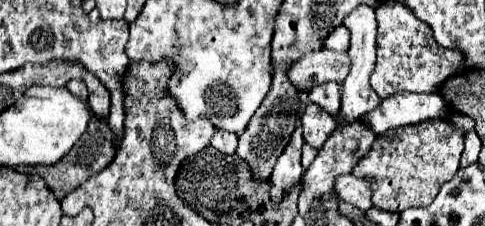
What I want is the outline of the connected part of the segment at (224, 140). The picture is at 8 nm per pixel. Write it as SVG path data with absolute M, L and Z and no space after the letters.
M218 129L218 131L212 135L210 145L212 145L214 149L218 149L220 153L232 155L232 153L236 151L236 145L238 145L238 135L228 133L228 131L220 131L220 129Z

